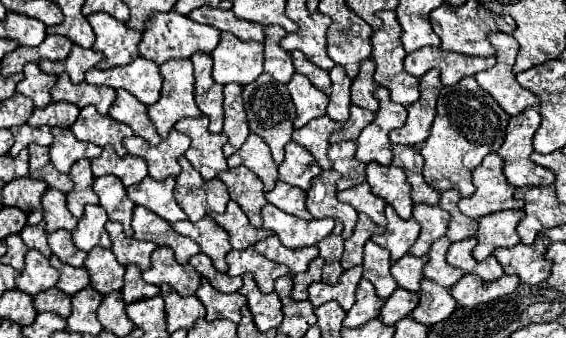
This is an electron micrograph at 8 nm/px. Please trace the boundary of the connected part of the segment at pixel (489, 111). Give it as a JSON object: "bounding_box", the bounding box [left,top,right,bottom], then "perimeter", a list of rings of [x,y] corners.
{"bounding_box":[421,78,507,196],"perimeter":[[[463,78],[455,86],[445,86],[437,100],[437,116],[431,126],[431,134],[421,148],[421,156],[425,160],[425,182],[439,192],[445,192],[447,186],[455,186],[455,190],[463,196],[473,196],[475,186],[471,172],[487,154],[501,148],[507,122],[507,112],[499,108],[499,104],[477,84],[475,78]]]}

